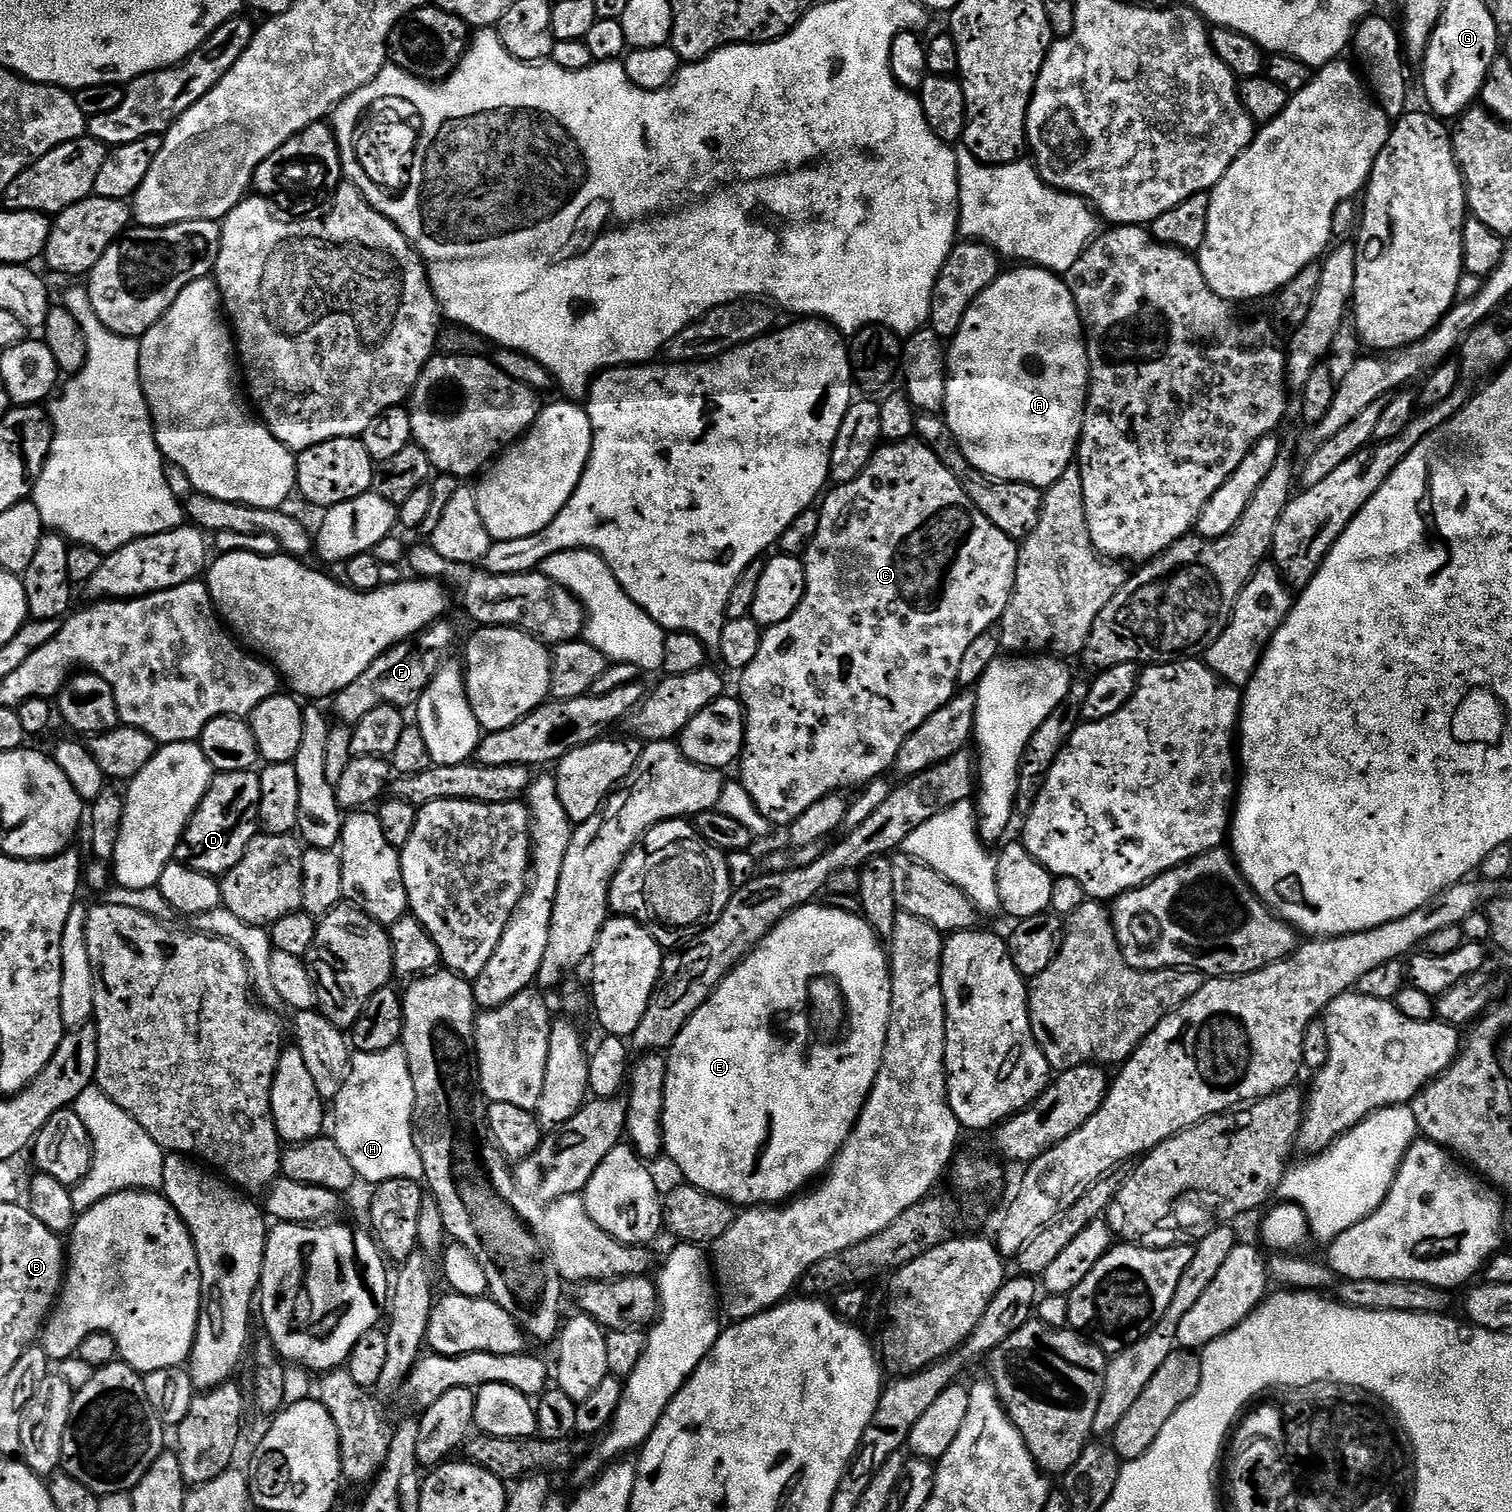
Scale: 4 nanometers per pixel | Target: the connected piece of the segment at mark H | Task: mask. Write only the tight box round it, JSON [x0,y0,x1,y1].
[334,1046,424,1186]

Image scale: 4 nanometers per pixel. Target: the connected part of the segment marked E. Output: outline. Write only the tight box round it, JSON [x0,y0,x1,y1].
[664,902,892,1206]

